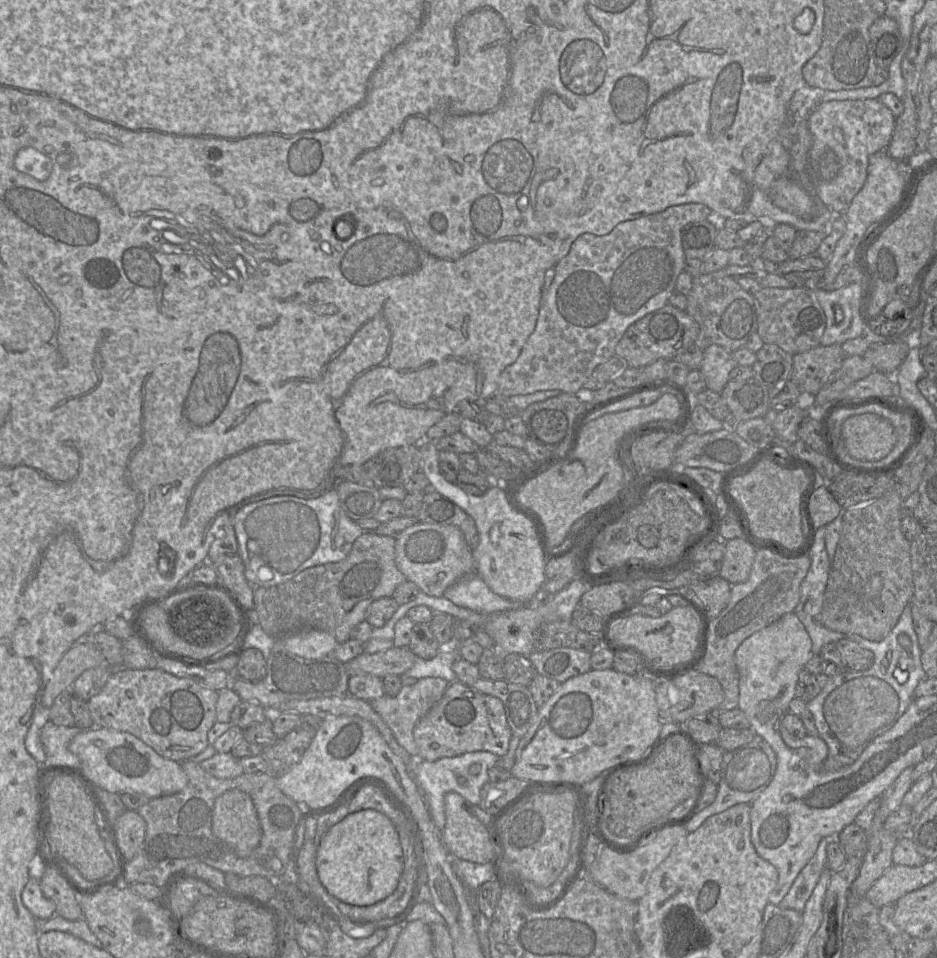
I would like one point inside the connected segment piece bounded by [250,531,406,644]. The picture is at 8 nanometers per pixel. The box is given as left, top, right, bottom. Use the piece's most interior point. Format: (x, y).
(334, 597)

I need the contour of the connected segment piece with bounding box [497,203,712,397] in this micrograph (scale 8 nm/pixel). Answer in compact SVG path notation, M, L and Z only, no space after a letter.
M702 203L679 204L670 206L661 212L620 222L606 235L584 233L577 237L572 243L568 254L555 265L555 276L549 289L543 291L542 285L540 309L535 329L527 339L516 361L508 365L500 374L497 394L501 397L511 397L514 395L533 394L538 391L559 390L564 393L581 395L582 387L589 379L594 369L615 355L615 347L628 327L645 315L668 304L670 296L676 291L675 286L678 275L684 271L686 257L681 239L682 229L689 223L706 220L711 212L711 209Z

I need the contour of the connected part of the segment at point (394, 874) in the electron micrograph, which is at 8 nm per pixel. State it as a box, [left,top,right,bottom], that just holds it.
[316,809,403,906]

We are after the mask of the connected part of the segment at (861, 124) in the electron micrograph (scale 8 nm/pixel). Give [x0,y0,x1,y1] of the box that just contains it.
[807,99,896,215]

